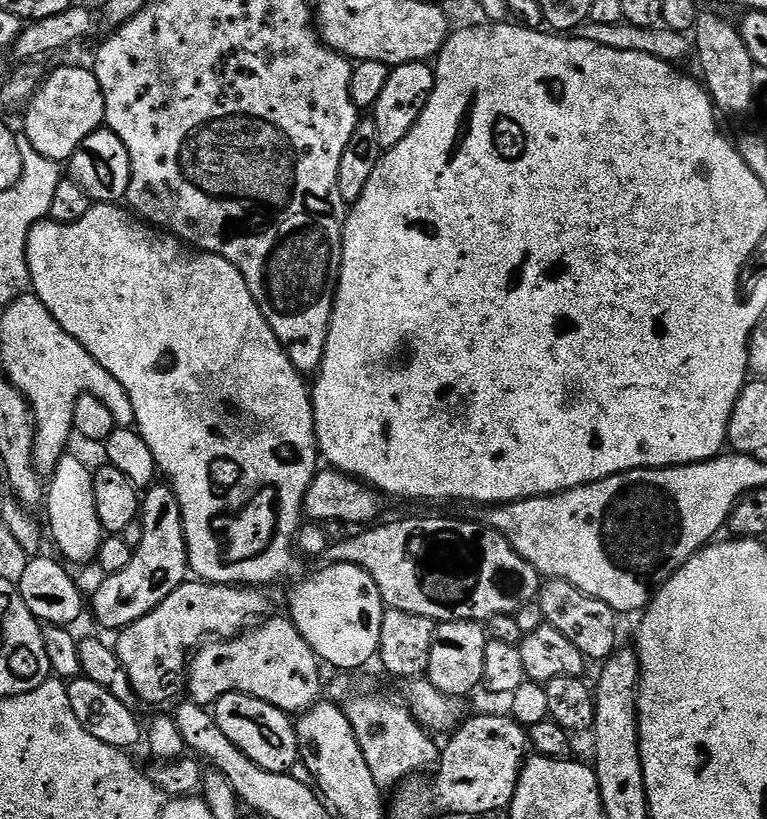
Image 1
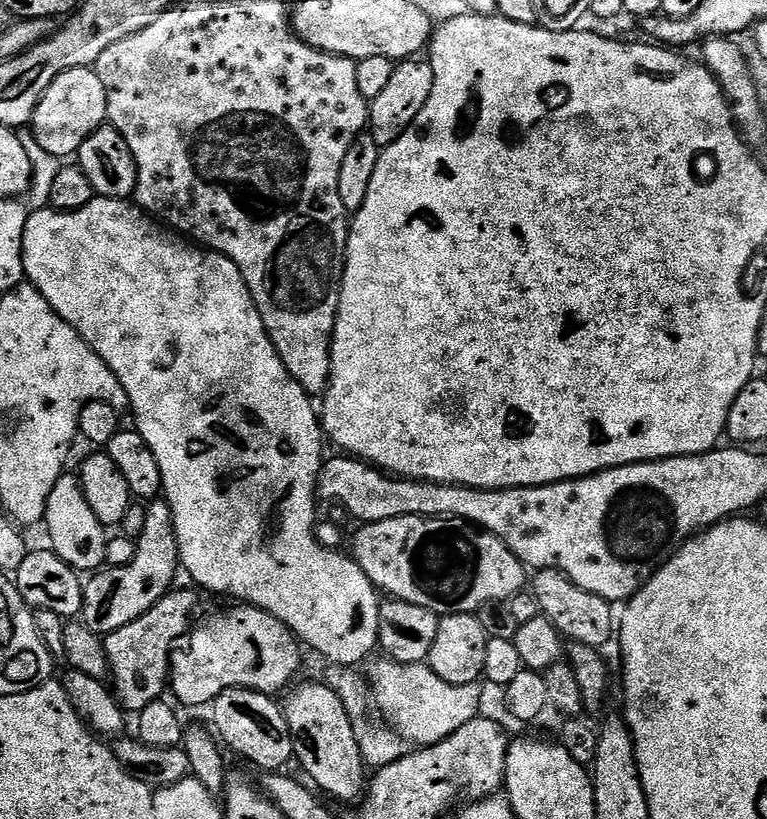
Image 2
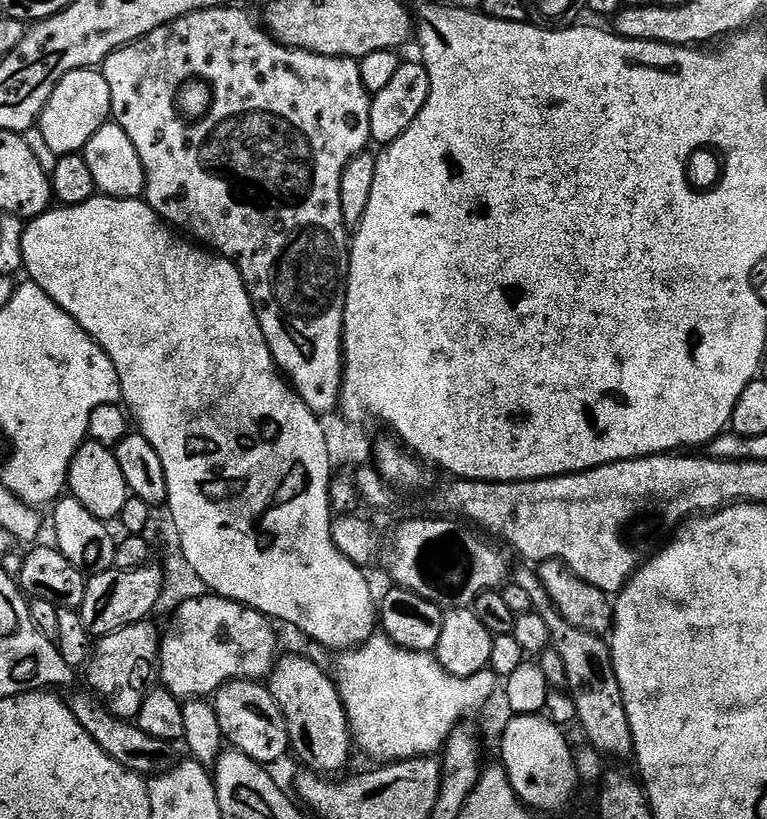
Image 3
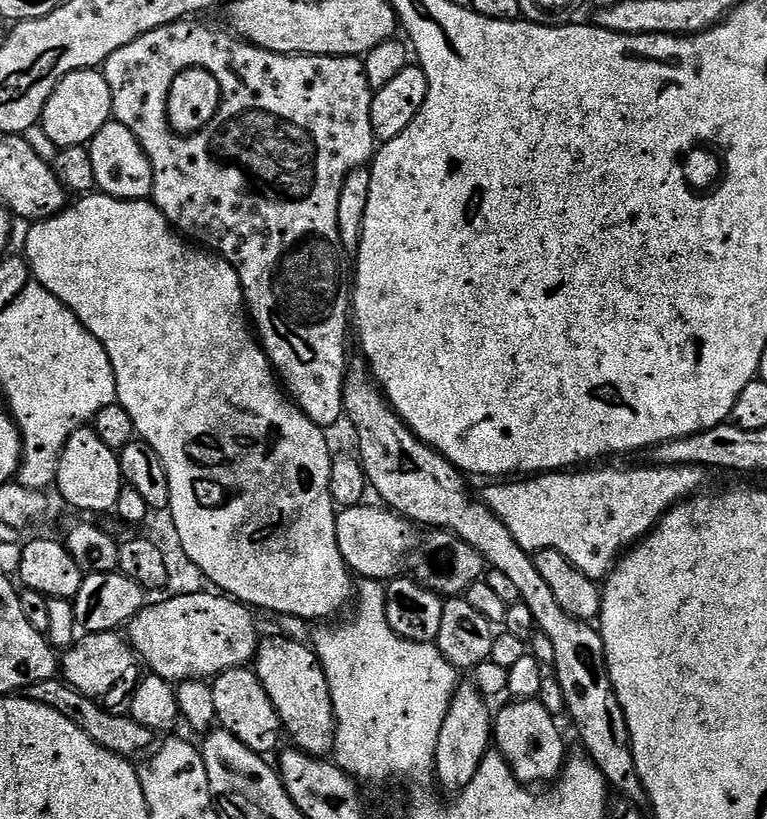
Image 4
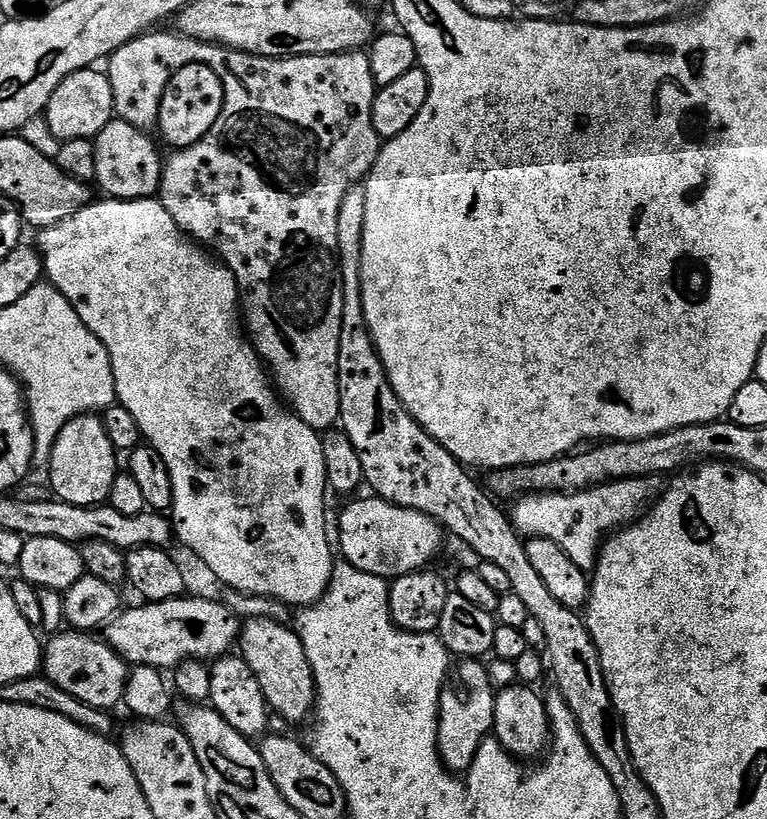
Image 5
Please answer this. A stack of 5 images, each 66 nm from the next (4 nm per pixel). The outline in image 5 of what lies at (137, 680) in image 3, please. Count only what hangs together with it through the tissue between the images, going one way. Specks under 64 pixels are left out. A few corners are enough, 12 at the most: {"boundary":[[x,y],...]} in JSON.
{"boundary":[[47,639],[42,675],[95,709],[121,705],[130,668],[107,641]]}

